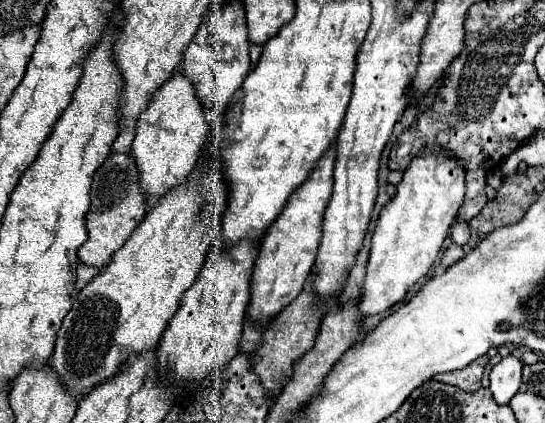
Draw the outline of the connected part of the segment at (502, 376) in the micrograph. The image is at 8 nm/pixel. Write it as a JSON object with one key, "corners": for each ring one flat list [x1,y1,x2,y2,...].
{"corners":[[515,355,503,357,493,369,491,369,491,393,493,399,499,405,507,405,511,397,517,393,521,385,521,369,523,363]]}

